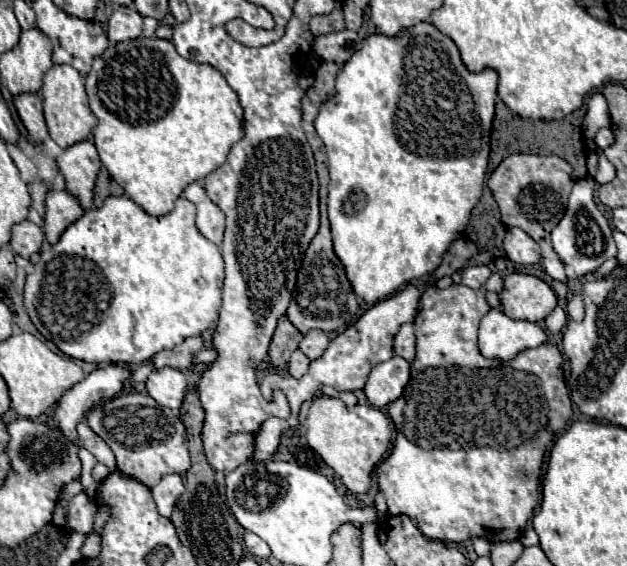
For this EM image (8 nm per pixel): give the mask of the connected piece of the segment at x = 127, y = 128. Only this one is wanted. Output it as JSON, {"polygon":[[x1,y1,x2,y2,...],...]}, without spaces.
{"polygon":[[138,37,110,45,86,75,86,93,92,113,98,117,94,143,102,165,132,201,156,217,168,215,186,185,220,167,230,147,244,137,242,107,224,75,212,65,184,59,168,39]]}

